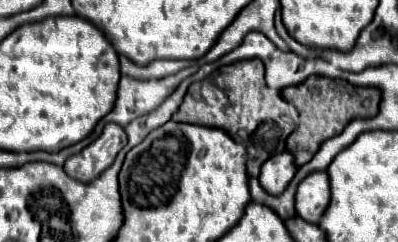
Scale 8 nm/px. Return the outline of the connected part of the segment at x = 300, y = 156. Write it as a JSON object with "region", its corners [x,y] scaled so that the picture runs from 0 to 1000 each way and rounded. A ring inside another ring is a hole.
{"region":[[[784,310],[769,335],[759,335],[754,351],[734,351],[734,360],[709,368],[709,393],[719,417],[744,434],[754,459],[754,500],[749,500],[739,550],[719,583],[719,607],[744,649],[749,690],[774,674],[819,574],[859,550],[859,533],[884,492],[940,483],[950,467],[950,434],[955,434],[955,368],[945,368],[945,360],[884,360],[869,335],[839,335],[829,318],[804,318],[804,310]],[[874,384],[889,384],[905,409],[910,450],[874,450]]]}

